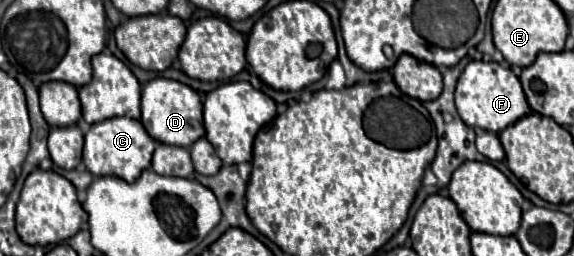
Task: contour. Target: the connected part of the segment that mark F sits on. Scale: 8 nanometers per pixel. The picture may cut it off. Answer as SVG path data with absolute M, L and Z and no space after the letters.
M471 61L457 81L455 103L465 125L493 133L501 133L505 127L531 113L525 93L521 89L521 81L509 67L503 67L499 63Z

